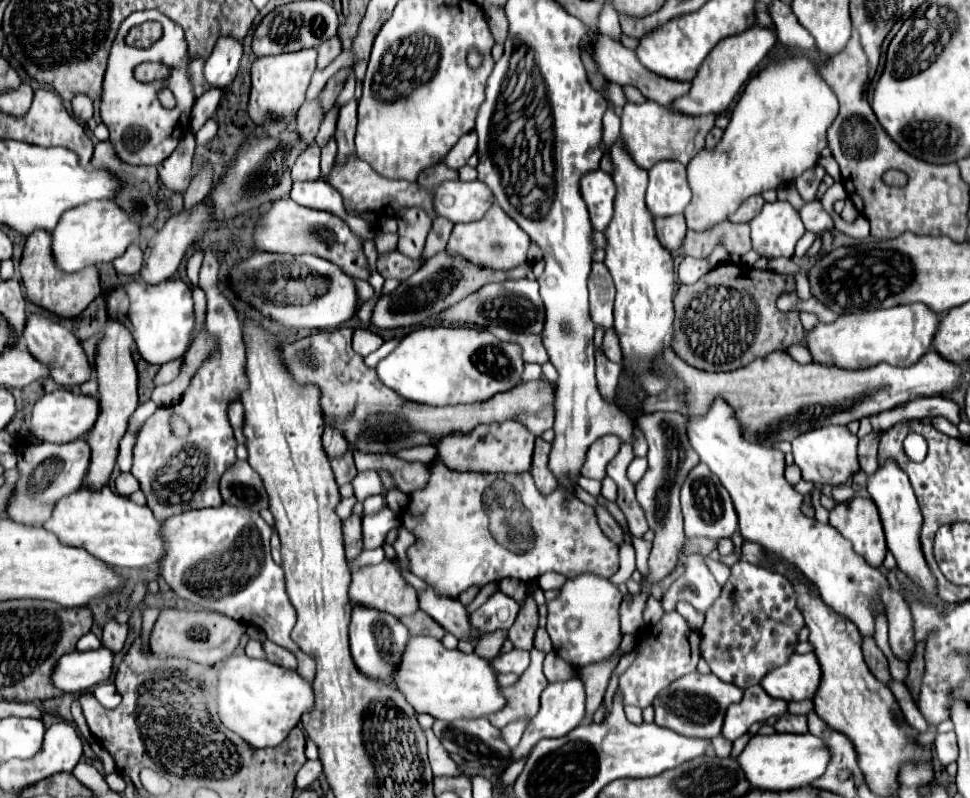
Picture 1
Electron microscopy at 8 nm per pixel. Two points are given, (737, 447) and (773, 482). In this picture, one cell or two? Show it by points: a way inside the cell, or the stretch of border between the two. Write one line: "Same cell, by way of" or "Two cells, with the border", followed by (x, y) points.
Same cell, by way of (738, 458)

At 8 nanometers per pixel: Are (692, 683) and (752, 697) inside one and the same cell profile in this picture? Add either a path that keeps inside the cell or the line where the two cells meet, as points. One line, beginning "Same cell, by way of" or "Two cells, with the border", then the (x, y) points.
Two cells, with the border (723, 726), (724, 721), (726, 719), (728, 707), (730, 707), (731, 704), (739, 703), (742, 700), (744, 691)

